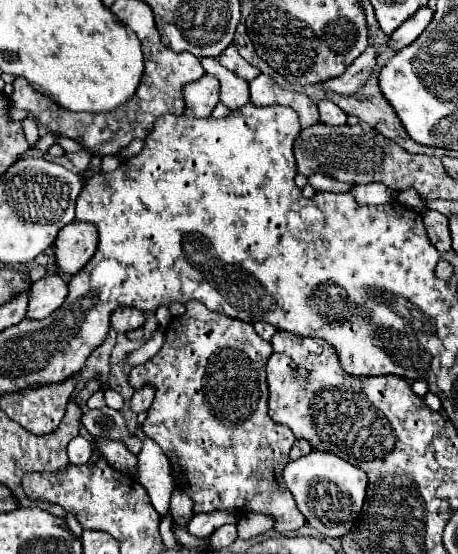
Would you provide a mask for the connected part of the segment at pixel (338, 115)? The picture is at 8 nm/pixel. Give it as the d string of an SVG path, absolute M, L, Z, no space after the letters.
M329 99L317 101L319 107L319 119L323 125L343 125L347 123L347 115Z

